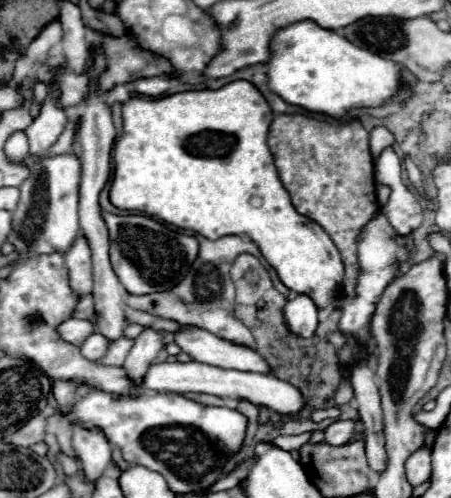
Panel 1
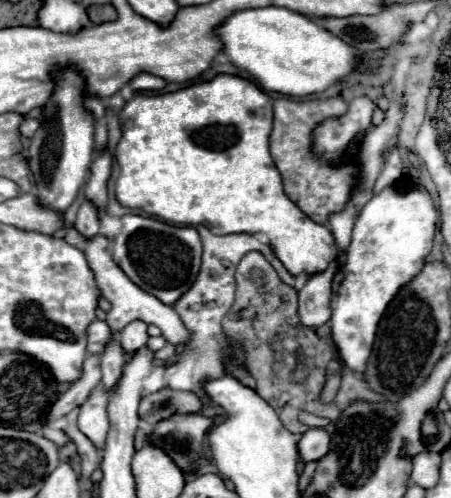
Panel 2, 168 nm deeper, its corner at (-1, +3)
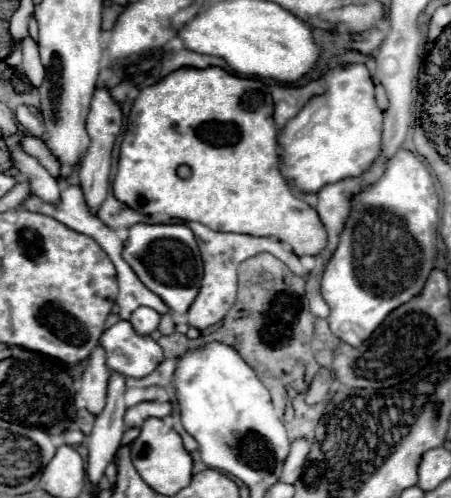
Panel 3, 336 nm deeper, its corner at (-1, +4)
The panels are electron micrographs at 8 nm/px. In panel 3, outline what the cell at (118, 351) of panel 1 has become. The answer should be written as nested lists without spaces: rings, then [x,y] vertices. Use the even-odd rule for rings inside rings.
[[[148,307],[136,309],[130,317],[130,323],[138,335],[150,335],[158,327],[158,321],[160,321],[160,315]]]

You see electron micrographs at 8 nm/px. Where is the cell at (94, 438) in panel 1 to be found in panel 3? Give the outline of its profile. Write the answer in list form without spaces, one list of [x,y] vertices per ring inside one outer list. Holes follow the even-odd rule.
[[[96,347],[90,355],[88,367],[80,381],[80,397],[86,401],[86,409],[96,417],[102,413],[106,405],[106,385],[108,385],[108,373],[106,367],[106,355],[104,349]]]

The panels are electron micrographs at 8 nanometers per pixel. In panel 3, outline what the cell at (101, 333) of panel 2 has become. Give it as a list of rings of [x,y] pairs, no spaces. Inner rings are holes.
[[[118,321],[106,329],[98,345],[106,351],[106,365],[124,373],[124,377],[146,377],[164,359],[162,349],[156,341],[134,333],[128,321]]]

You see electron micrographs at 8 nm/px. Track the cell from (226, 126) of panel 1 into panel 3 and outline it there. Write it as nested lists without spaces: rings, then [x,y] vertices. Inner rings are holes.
[[[208,67],[208,69],[178,69],[158,81],[156,85],[150,85],[140,91],[136,101],[132,103],[130,115],[128,115],[128,127],[120,145],[120,167],[116,173],[116,179],[112,183],[114,197],[128,205],[130,209],[138,213],[166,213],[174,219],[180,221],[198,221],[204,223],[206,227],[214,231],[230,231],[230,233],[248,233],[248,235],[260,235],[260,237],[276,237],[276,239],[286,239],[292,245],[294,255],[304,257],[304,255],[318,255],[322,251],[322,221],[318,213],[310,207],[306,199],[298,199],[296,193],[290,189],[288,181],[280,173],[280,157],[278,157],[278,145],[276,145],[276,127],[272,119],[272,97],[268,87],[260,79],[250,79],[250,77],[236,77],[230,75],[228,71],[220,67]],[[188,165],[190,167],[190,177],[182,179],[178,177],[178,167]]]

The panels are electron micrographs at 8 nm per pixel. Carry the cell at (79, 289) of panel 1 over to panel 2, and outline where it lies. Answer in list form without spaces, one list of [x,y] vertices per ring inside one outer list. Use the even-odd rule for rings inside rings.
[[[88,200],[82,202],[74,226],[76,226],[84,236],[92,238],[92,236],[98,234],[98,224],[100,224],[100,216],[98,216],[96,206],[92,206],[92,202],[88,202]]]

